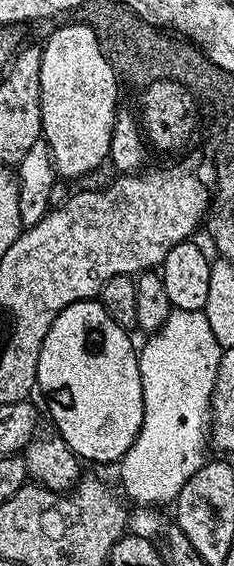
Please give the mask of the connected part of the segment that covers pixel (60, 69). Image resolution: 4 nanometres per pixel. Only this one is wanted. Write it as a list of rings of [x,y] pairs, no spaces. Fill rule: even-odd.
[[[89,23],[60,26],[41,50],[42,135],[50,147],[55,174],[59,178],[82,177],[109,158],[120,81]]]

